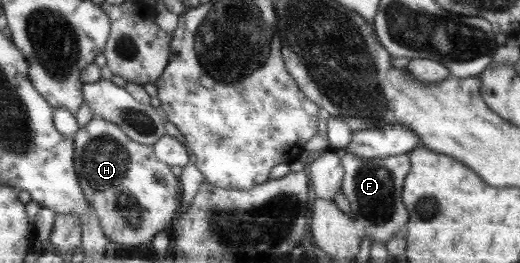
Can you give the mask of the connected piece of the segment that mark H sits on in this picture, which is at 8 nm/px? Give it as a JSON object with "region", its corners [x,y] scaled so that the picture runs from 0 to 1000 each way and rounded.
{"region":[[[179,445],[160,487],[152,487],[144,517],[142,620],[144,654],[152,681],[154,719],[171,783],[183,791],[202,901],[229,939],[233,935],[288,935],[300,890],[327,875],[340,833],[346,787],[340,734],[344,677],[329,650],[321,620],[304,612],[294,586],[294,551],[271,551],[248,529],[221,468]]]}

